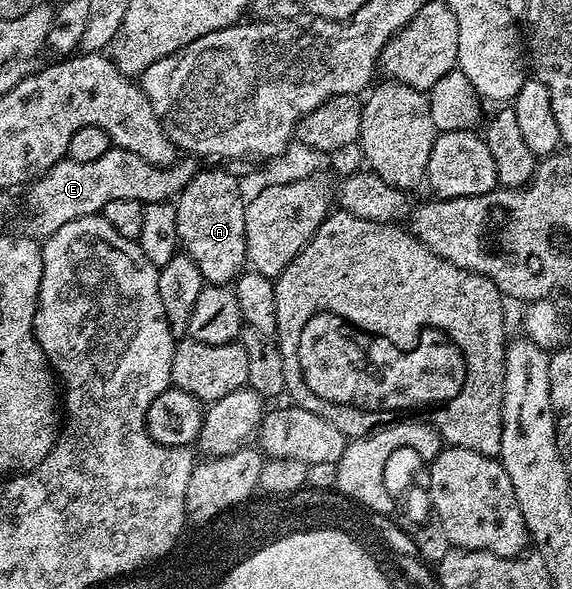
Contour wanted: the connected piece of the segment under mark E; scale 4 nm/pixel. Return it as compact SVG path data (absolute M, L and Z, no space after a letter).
M114 146L93 162L77 162L70 158L58 160L26 189L27 204L32 208L30 231L39 238L49 237L61 230L65 222L102 213L103 207L117 198L133 198L144 206L174 201L194 178L197 171L194 163L194 159L179 158L174 164L162 168L145 162L145 158L129 150Z

